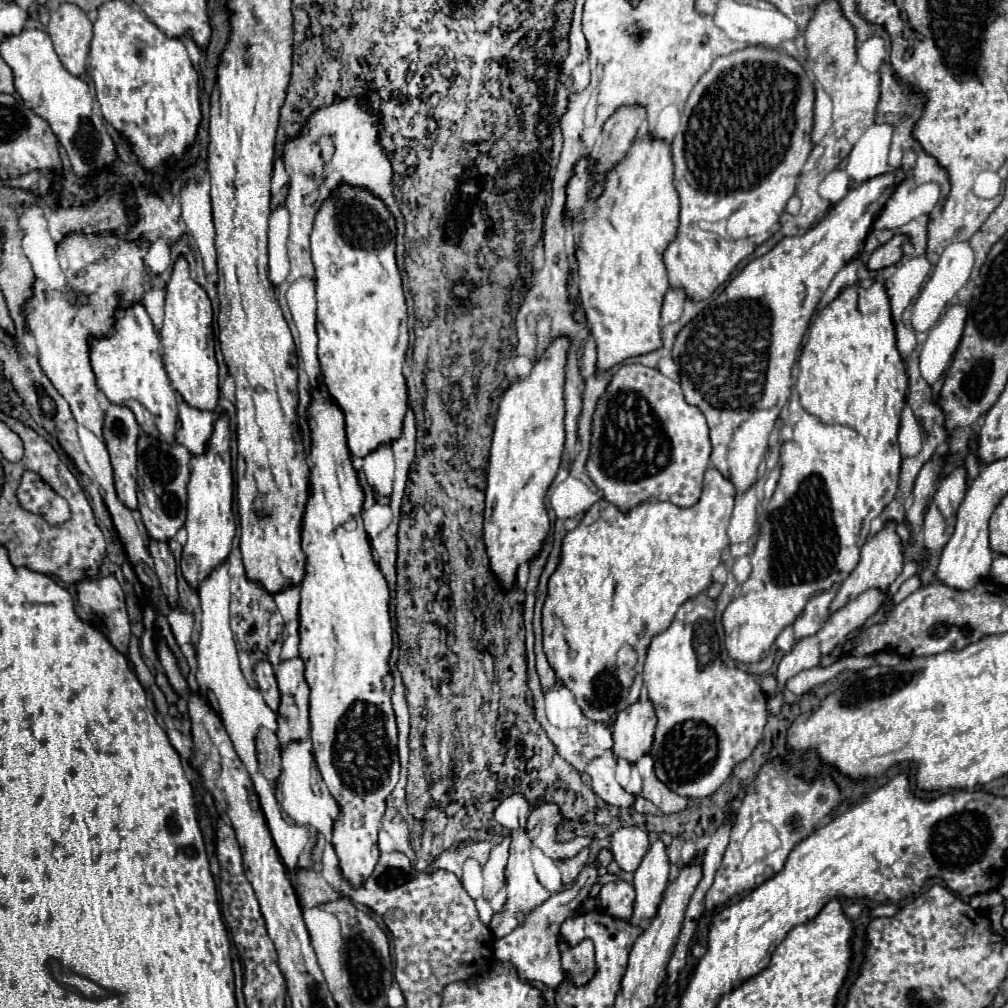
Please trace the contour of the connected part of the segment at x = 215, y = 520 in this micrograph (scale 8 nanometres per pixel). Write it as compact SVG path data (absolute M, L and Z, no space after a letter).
M221 415L215 423L213 435L209 439L207 451L203 455L191 457L191 479L187 485L187 543L181 555L181 571L185 581L197 589L203 579L219 565L227 561L231 543L235 537L235 517L231 511L233 501L233 471L229 455L229 419Z

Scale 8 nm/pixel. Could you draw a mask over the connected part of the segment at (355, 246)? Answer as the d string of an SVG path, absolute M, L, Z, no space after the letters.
M341 185L327 199L313 223L311 255L315 263L317 335L323 385L345 415L345 435L351 457L365 457L385 443L399 439L407 411L403 361L407 353L407 305L395 263L395 219L367 189Z

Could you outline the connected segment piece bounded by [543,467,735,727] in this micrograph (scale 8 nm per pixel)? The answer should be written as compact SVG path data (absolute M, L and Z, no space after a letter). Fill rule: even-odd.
M717 469L705 471L703 495L691 509L681 509L667 501L641 503L623 515L615 505L599 499L563 539L563 553L557 571L549 579L549 595L543 605L543 645L555 677L565 685L583 715L589 721L601 721L607 727L619 711L637 701L639 677L651 639L665 631L677 609L691 597L709 589L713 569L721 563L721 553L729 547L727 525L735 503L735 487ZM623 645L631 645L637 653L633 669L617 667L617 653Z

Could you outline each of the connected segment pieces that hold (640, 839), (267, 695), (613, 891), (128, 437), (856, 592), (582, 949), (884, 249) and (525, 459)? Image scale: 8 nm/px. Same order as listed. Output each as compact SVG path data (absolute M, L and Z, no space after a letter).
M623 827L611 835L611 853L623 871L633 873L649 849L647 831L641 827Z
M259 661L255 665L255 677L257 677L257 683L259 683L259 691L263 693L263 699L267 699L267 705L273 711L277 711L277 707L279 707L279 689L277 689L277 679L275 679L271 663Z
M621 879L611 881L601 887L599 901L601 901L601 907L609 915L619 917L619 919L631 919L633 903L635 903L635 889L633 889L633 885L625 883Z
M109 405L105 413L105 423L103 423L103 437L107 451L111 455L111 465L115 471L115 489L119 501L129 507L137 509L137 439L139 439L139 425L135 421L135 415L127 407L119 405Z
M887 523L883 531L879 531L875 537L867 539L867 543L861 547L861 561L855 567L855 571L841 583L833 603L831 603L831 613L835 613L839 607L845 607L847 601L859 597L863 591L871 587L879 587L879 591L885 591L901 573L903 569L903 541L895 533L895 523Z
M585 939L577 947L569 947L563 941L559 943L563 971L569 973L575 985L585 985L595 975L595 953L593 943Z
M895 235L891 241L887 241L885 245L881 245L879 249L875 249L867 261L867 269L869 271L879 271L879 269L885 269L885 267L891 267L895 263L901 261L903 257L903 243L907 241L905 235Z
M565 337L555 339L543 357L535 361L531 375L515 381L499 403L487 469L483 541L489 567L499 579L499 587L507 587L507 591L515 585L519 565L531 563L539 555L549 533L549 515L543 501L557 475L565 441L563 385L567 347L569 341Z

